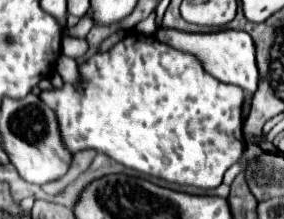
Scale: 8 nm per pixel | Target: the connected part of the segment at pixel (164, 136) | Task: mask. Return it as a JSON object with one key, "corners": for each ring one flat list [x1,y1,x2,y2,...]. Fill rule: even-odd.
{"corners":[[129,33,113,49,97,53,79,65,79,71,83,83,63,85,61,89,43,91,39,95,55,109,63,129,63,141,67,141,71,153,95,149,139,173,201,189,219,187,225,171,243,155,241,105,245,93,235,85,223,85,203,69,197,57,161,43,155,35]]}

